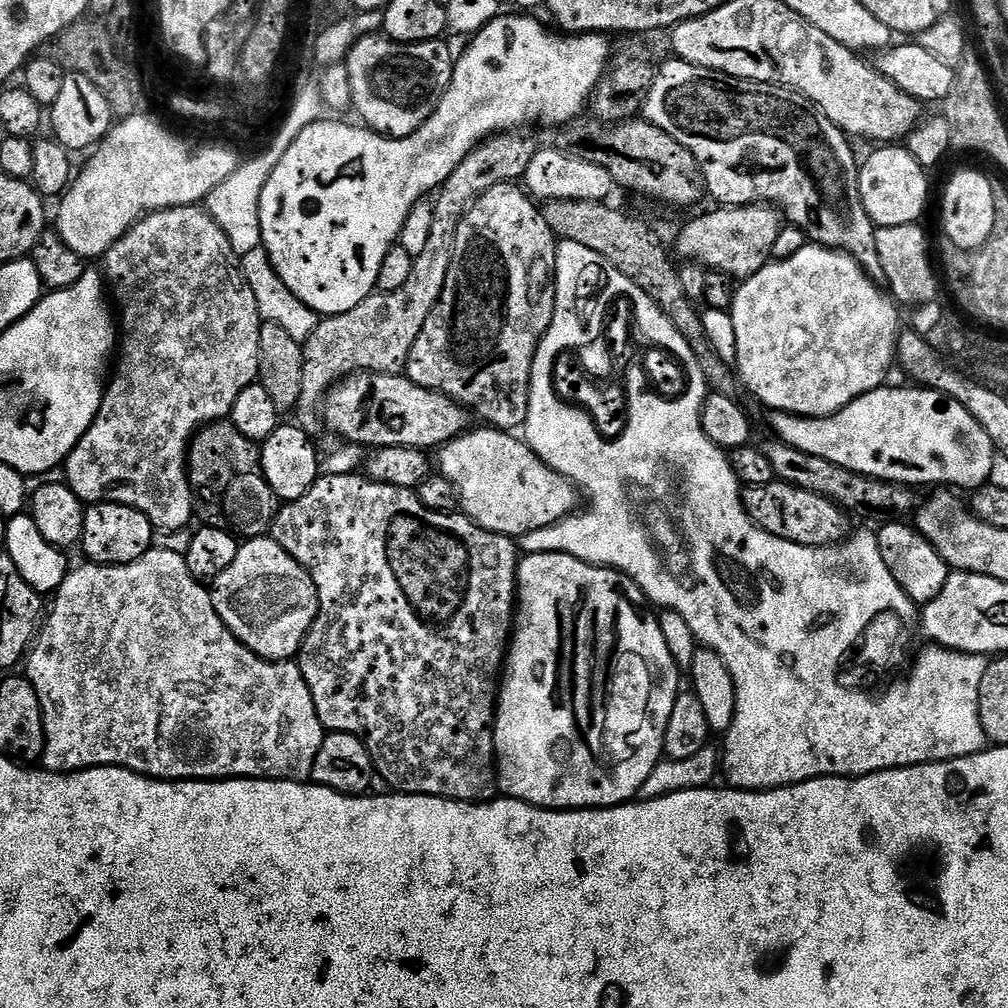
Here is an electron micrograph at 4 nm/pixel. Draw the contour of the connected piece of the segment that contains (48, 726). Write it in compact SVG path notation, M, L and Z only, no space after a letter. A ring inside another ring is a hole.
M149 548L142 558L129 564L105 566L84 562L81 568L73 567L67 578L54 593L56 601L39 629L38 635L26 656L26 675L38 694L44 719L44 755L42 764L50 772L79 772L82 768L128 768L141 776L158 780L299 780L307 781L312 774L314 758L322 746L326 729L318 718L310 686L302 674L299 663L292 660L264 660L256 656L224 625L214 610L212 593L188 569L183 555L170 550Z

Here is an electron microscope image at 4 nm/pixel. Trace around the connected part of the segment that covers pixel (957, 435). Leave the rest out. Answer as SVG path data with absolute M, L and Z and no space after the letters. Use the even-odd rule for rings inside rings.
M881 386L875 388L872 392L862 394L854 402L850 402L850 406L846 406L842 410L838 410L829 416L795 416L789 412L772 410L767 413L766 423L768 422L769 426L772 427L773 432L771 433L777 439L780 439L782 443L794 446L806 454L814 454L818 458L826 458L826 462L834 462L838 466L842 466L851 472L857 472L863 476L873 476L876 480L890 480L894 484L907 484L909 486L936 484L932 486L951 486L956 490L964 490L960 488L975 490L989 483L991 468L994 466L994 460L998 453L992 443L992 439L986 434L984 427L970 414L970 410L966 410L966 406L962 406L954 398L947 396L945 392L934 392L930 388L922 388L919 386L908 386L912 388L888 387L889 386Z

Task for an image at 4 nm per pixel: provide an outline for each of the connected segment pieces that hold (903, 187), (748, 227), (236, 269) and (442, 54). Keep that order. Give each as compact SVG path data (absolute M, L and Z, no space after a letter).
M880 146L877 152L860 164L860 189L866 214L877 228L915 224L928 204L929 173L909 154L904 146Z
M766 203L739 206L716 206L713 212L696 216L680 232L675 255L684 262L701 264L705 270L724 272L743 282L758 274L773 259L774 242L782 227L782 216L773 205Z
M200 206L167 208L144 216L122 239L114 242L114 246L110 246L110 250L102 258L102 264L104 264L102 272L110 285L111 295L112 292L116 295L115 307L118 309L118 328L122 333L122 339L118 344L118 359L115 361L114 371L104 389L102 406L90 430L82 434L78 446L74 446L74 450L66 461L66 469L68 468L66 483L72 489L72 493L84 501L85 505L106 503L130 506L146 514L146 518L150 518L153 529L165 532L187 529L191 525L192 516L194 520L194 497L192 488L188 484L188 450L192 438L205 424L214 424L231 417L234 402L238 402L238 394L246 390L246 386L257 383L260 375L258 338L262 321L258 302L254 302L254 290L250 290L244 271L240 269L240 260L236 251L230 246L226 234L218 226L218 222L214 222L211 214Z
M383 34L362 37L348 52L346 63L350 74L352 108L361 116L363 123L381 136L399 138L414 134L434 114L438 102L450 86L454 67L454 52L444 45L443 39L423 40L417 44L400 44Z

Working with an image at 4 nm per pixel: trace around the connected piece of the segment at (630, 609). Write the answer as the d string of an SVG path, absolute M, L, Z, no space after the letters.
M534 552L519 561L518 611L514 616L518 627L510 637L510 647L506 653L506 671L498 688L496 722L492 734L492 741L496 744L498 788L507 799L525 800L535 808L579 810L615 808L618 804L629 803L639 793L642 782L650 778L664 756L664 735L670 722L670 710L674 710L674 702L682 691L681 669L676 667L670 650L666 650L666 638L662 638L657 613L651 610L644 591L629 576L614 568L600 568L561 552Z

